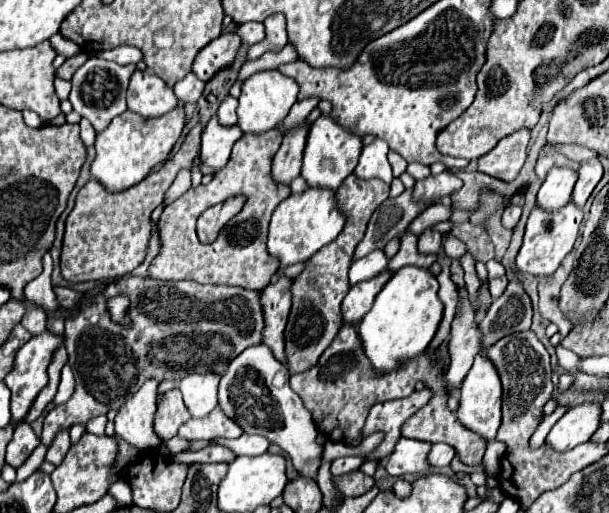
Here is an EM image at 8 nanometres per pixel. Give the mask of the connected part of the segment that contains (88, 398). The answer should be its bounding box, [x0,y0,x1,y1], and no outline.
[40,277,264,447]

